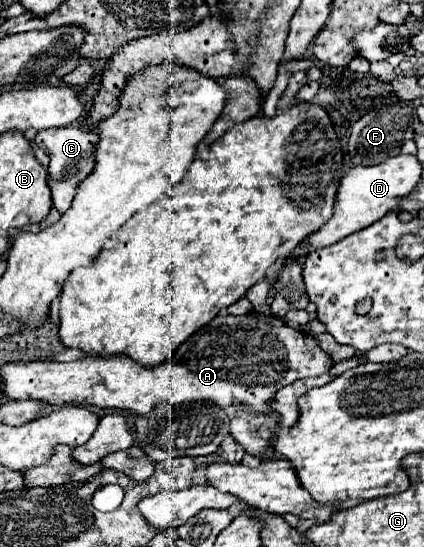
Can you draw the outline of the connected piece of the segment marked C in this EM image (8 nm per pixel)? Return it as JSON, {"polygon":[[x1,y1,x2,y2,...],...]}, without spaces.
{"polygon":[[78,125,56,127,56,129,42,129,42,131,38,131,34,143,50,157,48,185,52,189,52,201,54,201,54,207,60,213,64,213,70,207,72,199,74,199,74,191,76,191,78,183,82,179,86,179,88,173,92,171,92,165,94,165,92,151,94,151,94,147,98,143,98,133,82,129]]}

